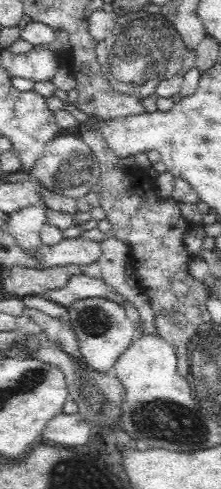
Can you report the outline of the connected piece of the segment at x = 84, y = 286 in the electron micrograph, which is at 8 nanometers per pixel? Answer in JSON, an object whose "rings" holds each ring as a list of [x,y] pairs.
{"rings":[[[85,273],[72,277],[64,287],[45,291],[41,296],[66,308],[75,301],[90,297],[110,299],[119,306],[126,305],[126,299],[106,285],[101,278],[90,277]]]}

